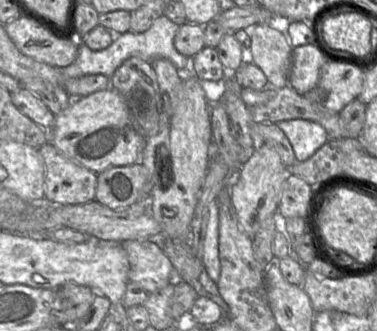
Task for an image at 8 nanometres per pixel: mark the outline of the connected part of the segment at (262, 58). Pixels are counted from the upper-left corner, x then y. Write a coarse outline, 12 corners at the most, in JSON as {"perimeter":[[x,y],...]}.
{"perimeter":[[268,24],[244,30],[245,62],[270,87],[288,85],[293,51],[288,36]]}

